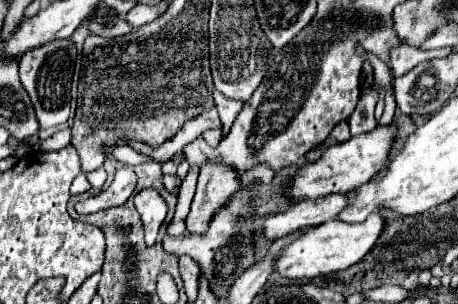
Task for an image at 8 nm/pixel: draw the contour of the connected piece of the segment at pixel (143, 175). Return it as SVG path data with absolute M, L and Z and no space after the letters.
M145 163L145 165L137 165L135 171L137 171L137 175L139 175L139 183L137 183L137 185L149 185L149 187L155 187L155 189L163 195L163 199L165 199L167 203L173 203L173 211L171 211L169 217L167 217L167 219L171 219L173 213L175 213L177 197L171 195L171 193L163 187L163 183L161 183L161 167L159 167L157 163Z

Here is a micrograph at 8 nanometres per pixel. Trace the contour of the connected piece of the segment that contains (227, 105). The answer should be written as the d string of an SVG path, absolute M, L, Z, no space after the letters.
M213 93L213 99L215 99L215 107L219 111L219 117L221 117L221 123L223 123L223 135L229 133L237 113L241 111L243 107L243 101L233 101L229 97L223 97L223 93Z

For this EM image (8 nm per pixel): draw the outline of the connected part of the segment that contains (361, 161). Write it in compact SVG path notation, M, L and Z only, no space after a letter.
M377 125L373 131L351 137L345 143L331 145L319 161L301 167L301 171L295 175L291 183L289 195L295 199L303 199L303 197L315 199L329 193L349 193L369 183L385 167L395 139L397 139L397 125Z

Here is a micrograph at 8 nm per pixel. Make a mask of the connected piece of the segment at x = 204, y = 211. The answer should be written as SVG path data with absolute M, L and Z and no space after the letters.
M205 165L199 171L197 193L191 203L191 211L187 215L187 229L189 233L203 233L207 231L209 219L215 209L237 189L237 181L231 169L221 165Z

